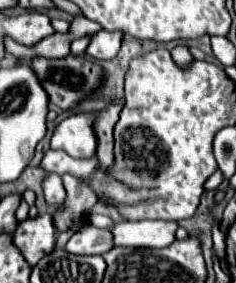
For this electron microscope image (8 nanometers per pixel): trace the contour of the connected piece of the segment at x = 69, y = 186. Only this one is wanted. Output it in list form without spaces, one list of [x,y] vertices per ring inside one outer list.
[[[72,174],[62,176],[64,186],[66,186],[66,206],[62,210],[54,210],[54,224],[62,232],[64,228],[70,228],[72,224],[78,224],[80,216],[88,214],[92,206],[98,202],[96,192],[88,184],[88,180],[76,178]]]

